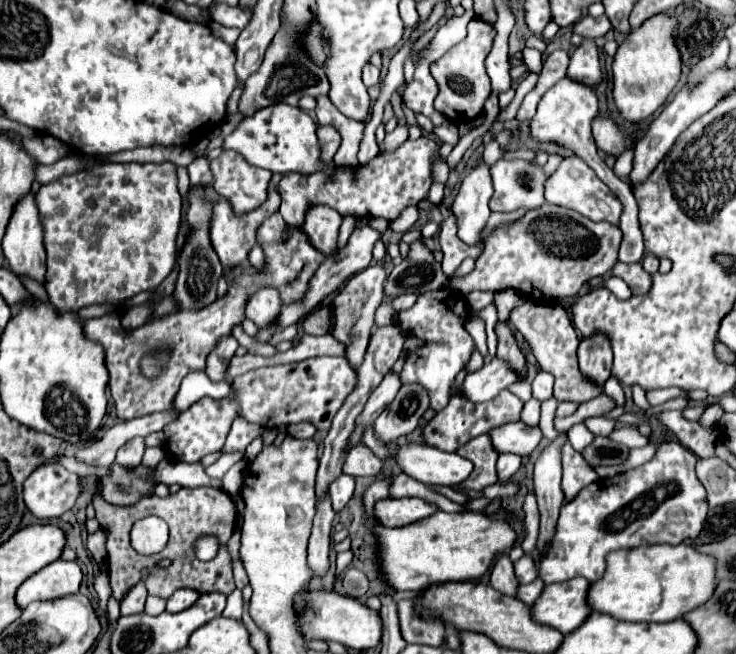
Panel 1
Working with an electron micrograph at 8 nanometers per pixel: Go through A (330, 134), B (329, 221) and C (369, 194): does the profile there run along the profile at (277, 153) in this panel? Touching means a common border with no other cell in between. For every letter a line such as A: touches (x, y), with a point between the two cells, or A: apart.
A: touches (320, 147)
B: apart
C: touches (311, 173)

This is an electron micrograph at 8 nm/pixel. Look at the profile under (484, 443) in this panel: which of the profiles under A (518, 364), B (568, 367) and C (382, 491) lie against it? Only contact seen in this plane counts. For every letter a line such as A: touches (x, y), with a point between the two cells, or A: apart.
A: apart
B: apart
C: apart

